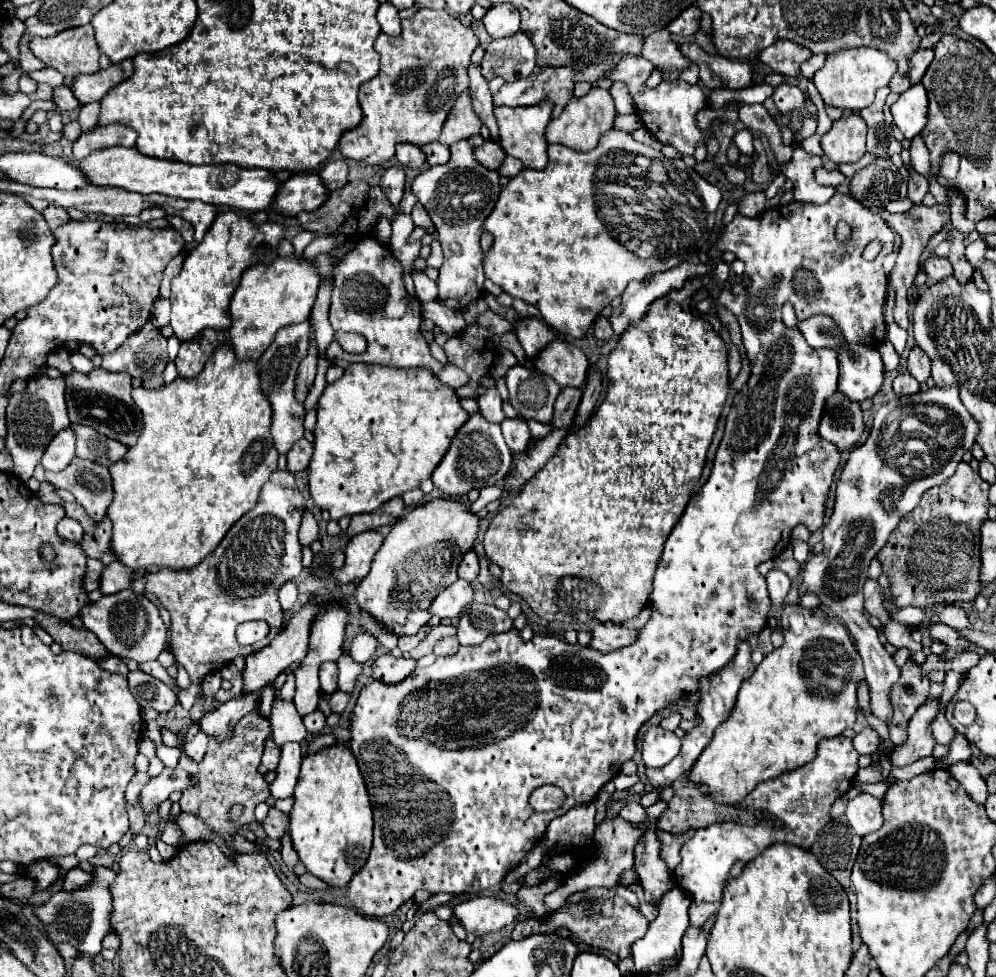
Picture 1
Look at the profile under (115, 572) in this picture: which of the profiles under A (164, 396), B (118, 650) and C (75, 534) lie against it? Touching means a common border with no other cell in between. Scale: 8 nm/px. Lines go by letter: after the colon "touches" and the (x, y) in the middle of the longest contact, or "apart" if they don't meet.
A: touches (125, 564)
B: touches (116, 593)
C: apart

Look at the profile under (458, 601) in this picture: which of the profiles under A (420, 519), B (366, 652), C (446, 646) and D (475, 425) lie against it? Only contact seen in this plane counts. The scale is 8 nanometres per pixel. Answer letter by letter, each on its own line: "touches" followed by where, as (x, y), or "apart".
A: touches (440, 591)
B: apart
C: apart
D: apart

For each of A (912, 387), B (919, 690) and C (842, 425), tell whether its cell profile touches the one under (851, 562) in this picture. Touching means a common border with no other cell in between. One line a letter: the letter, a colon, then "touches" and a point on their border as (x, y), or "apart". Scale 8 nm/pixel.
A: touches (908, 395)
B: touches (890, 697)
C: touches (855, 445)

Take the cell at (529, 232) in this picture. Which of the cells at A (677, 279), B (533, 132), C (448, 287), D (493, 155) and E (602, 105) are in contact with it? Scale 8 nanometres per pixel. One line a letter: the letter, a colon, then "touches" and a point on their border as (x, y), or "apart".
A: touches (644, 280)
B: touches (546, 163)
C: touches (492, 209)
D: apart
E: touches (579, 150)

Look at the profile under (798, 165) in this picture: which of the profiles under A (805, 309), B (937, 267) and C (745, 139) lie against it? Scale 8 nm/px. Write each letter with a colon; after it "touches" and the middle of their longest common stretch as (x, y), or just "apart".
A: touches (812, 203)
B: apart
C: apart

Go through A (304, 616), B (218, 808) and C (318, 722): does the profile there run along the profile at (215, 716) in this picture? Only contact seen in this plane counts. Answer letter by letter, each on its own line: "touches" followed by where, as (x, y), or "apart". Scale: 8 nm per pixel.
A: touches (251, 693)
B: touches (233, 728)
C: apart

